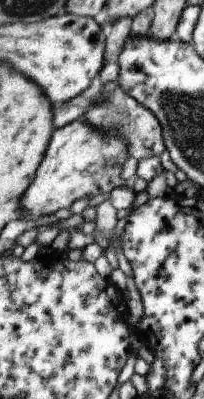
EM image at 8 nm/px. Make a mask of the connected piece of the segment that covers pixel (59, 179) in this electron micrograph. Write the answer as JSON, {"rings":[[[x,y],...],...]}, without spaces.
{"rings":[[[83,120],[73,121],[53,131],[45,158],[37,168],[35,180],[27,188],[21,208],[31,219],[39,220],[41,216],[51,215],[61,208],[71,208],[79,198],[109,194],[113,188],[123,186],[121,172],[129,152],[121,136],[105,136],[105,132],[93,128]]]}

